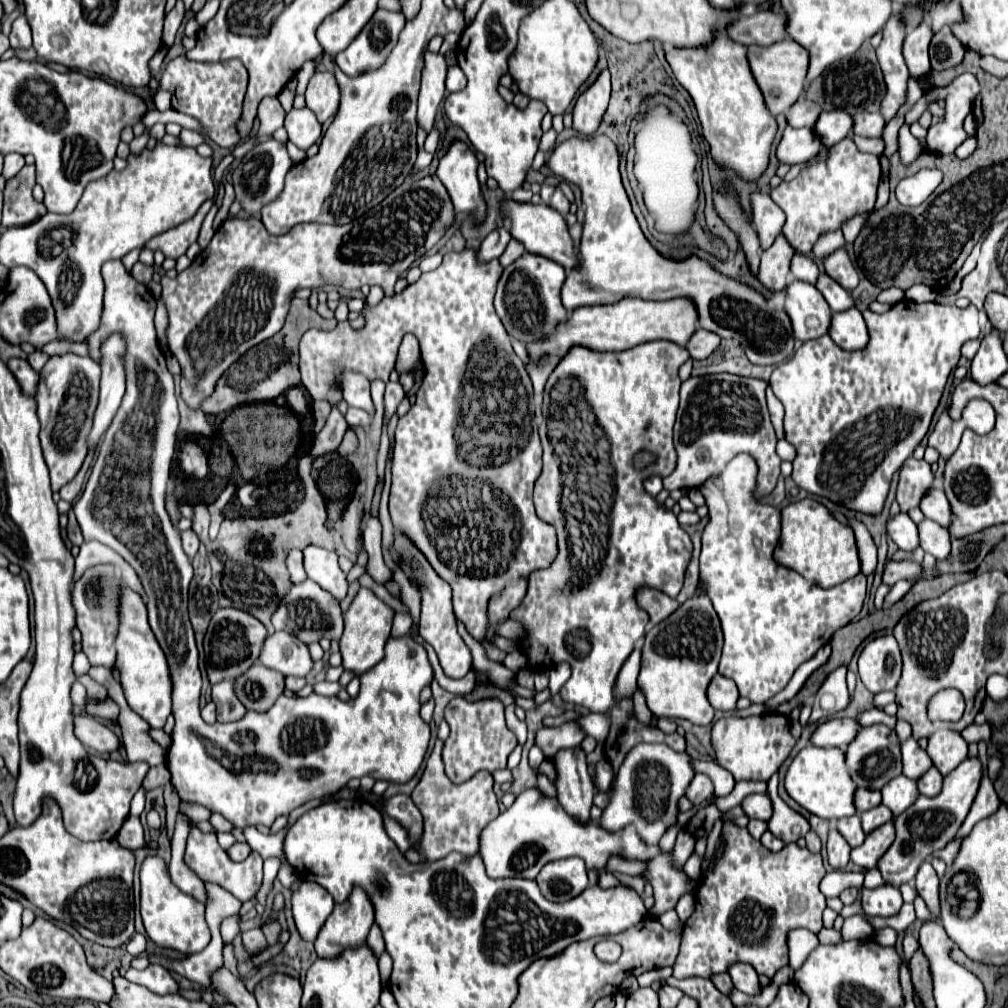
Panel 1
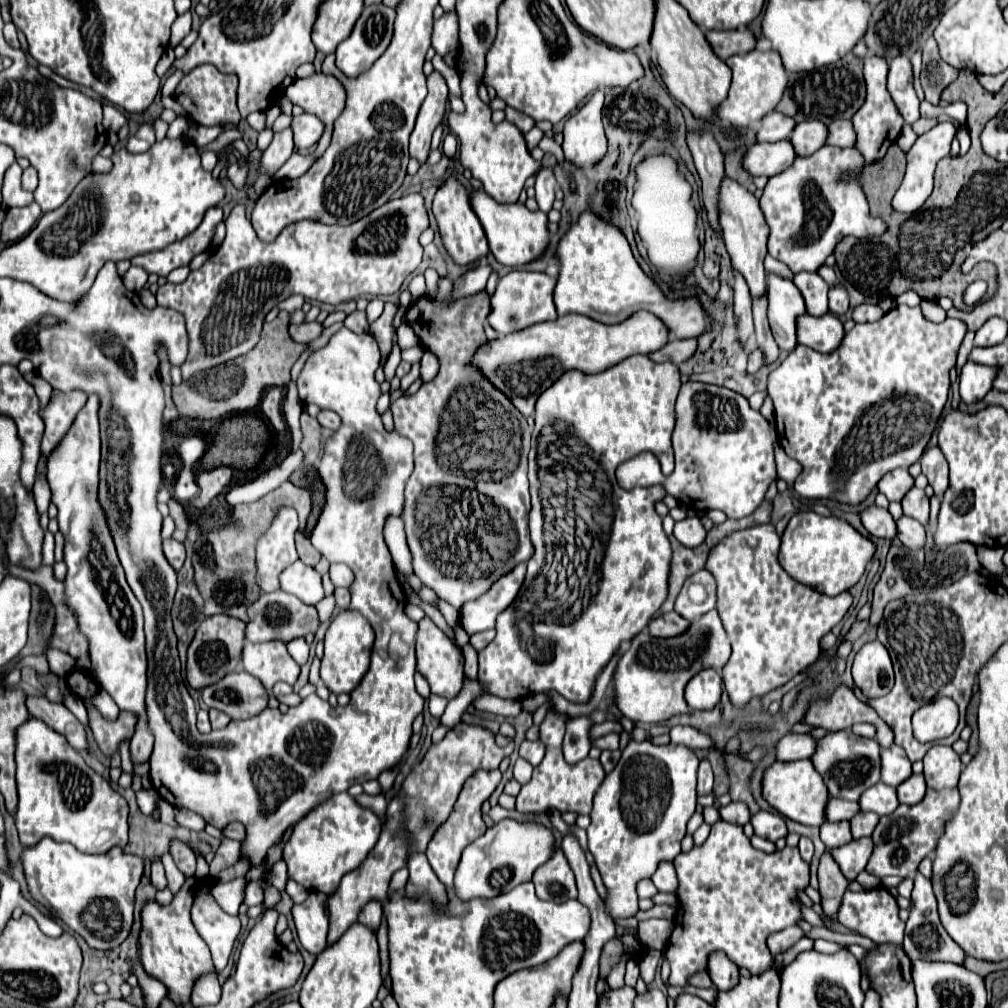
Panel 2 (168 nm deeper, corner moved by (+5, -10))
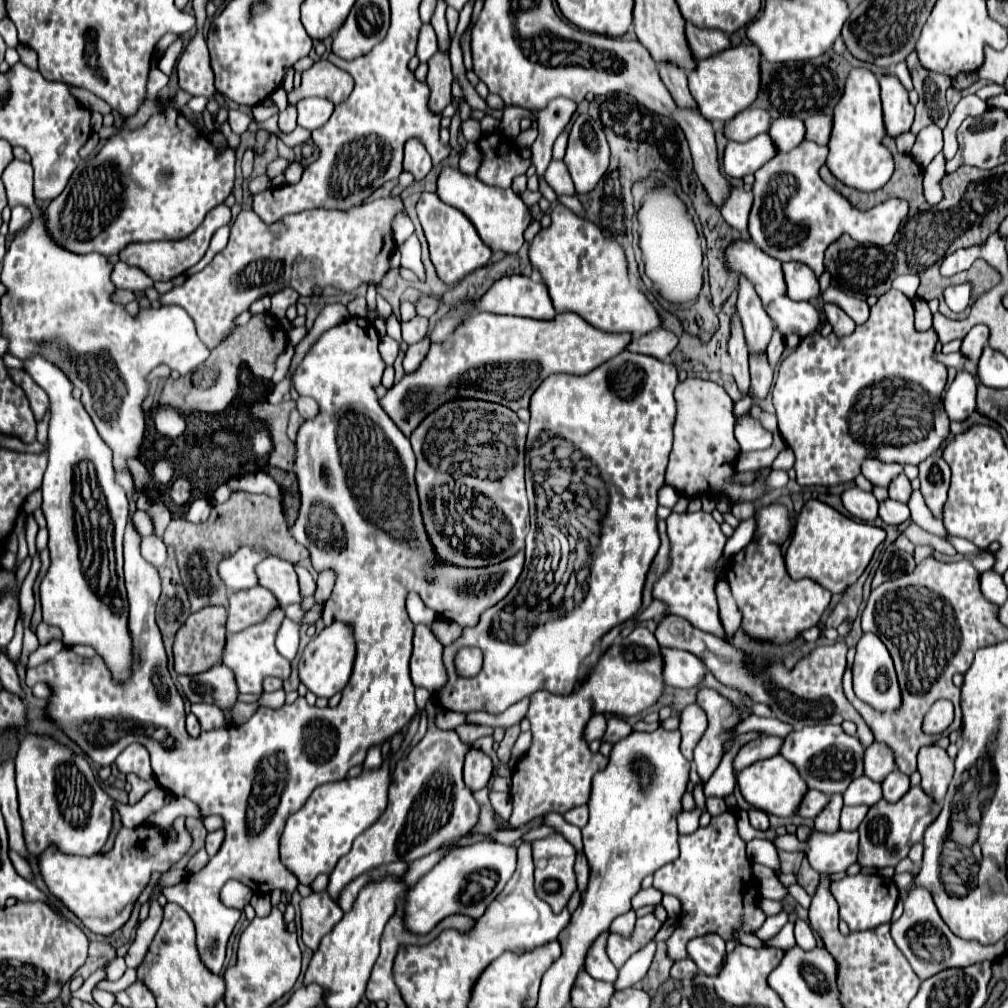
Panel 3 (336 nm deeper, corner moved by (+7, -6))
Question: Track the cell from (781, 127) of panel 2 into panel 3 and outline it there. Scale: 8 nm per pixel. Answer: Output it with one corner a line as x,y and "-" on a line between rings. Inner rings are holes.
745,109
741,111
731,123
727,123
725,127
725,135
731,141
749,141
755,135
767,133
767,127
771,125
771,115
767,115
767,111
763,109

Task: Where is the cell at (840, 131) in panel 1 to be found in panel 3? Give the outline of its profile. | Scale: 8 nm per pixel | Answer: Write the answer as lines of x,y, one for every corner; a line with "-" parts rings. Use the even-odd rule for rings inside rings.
783,117
783,119
775,119
771,123
769,135
771,135
777,151
787,153
805,139
805,127
803,127
803,121
799,121
799,119

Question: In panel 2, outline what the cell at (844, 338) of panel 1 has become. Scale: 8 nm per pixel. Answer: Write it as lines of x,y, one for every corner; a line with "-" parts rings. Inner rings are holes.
825,313
821,317
799,315
797,317
797,343
821,353
829,353
841,343
845,331
837,315

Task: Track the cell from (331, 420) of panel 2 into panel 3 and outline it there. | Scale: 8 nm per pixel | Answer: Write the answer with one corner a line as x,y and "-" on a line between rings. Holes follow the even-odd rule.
299,397
299,401
297,401
297,411
299,411
305,419
313,419
315,415
319,415
319,405
317,405
311,397

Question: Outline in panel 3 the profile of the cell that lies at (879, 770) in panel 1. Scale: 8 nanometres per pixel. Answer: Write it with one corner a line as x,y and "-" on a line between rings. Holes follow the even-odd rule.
813,725
797,729
785,737
781,747
781,755
799,769
809,789
817,789
827,795
845,793
853,779
865,775
863,751
865,747
859,743
859,739
847,735
841,725

